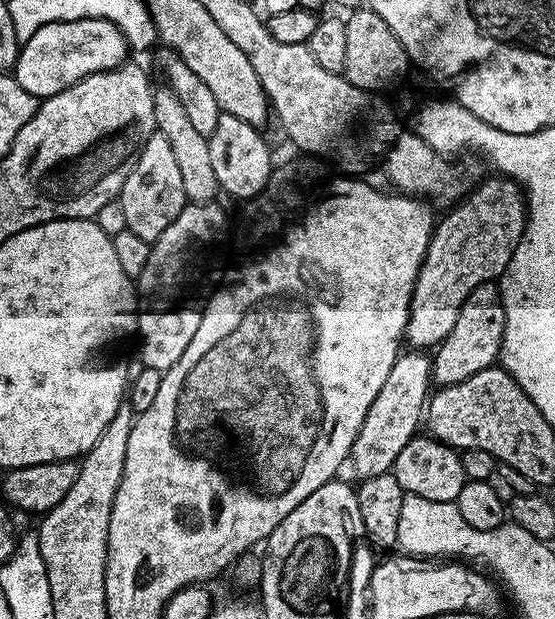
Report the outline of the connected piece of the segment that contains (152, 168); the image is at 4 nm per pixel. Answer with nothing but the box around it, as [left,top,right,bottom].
[120,132,186,243]

